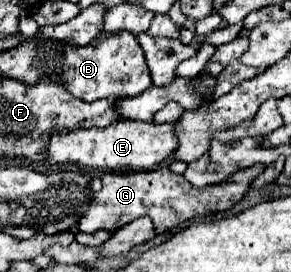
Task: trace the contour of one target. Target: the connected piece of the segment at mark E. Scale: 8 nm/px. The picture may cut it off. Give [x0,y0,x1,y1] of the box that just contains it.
[45,120,179,172]

